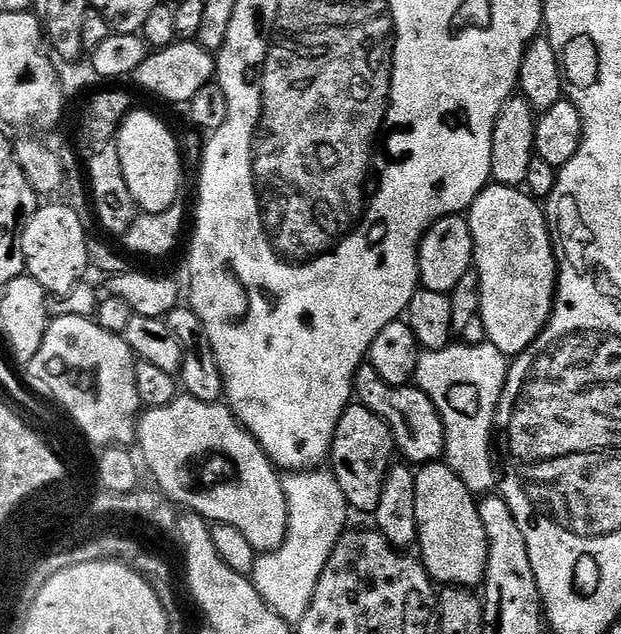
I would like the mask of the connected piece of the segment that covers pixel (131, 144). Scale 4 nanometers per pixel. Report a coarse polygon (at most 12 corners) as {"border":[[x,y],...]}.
{"border":[[130,111],[114,147],[141,213],[181,199],[180,148]]}

